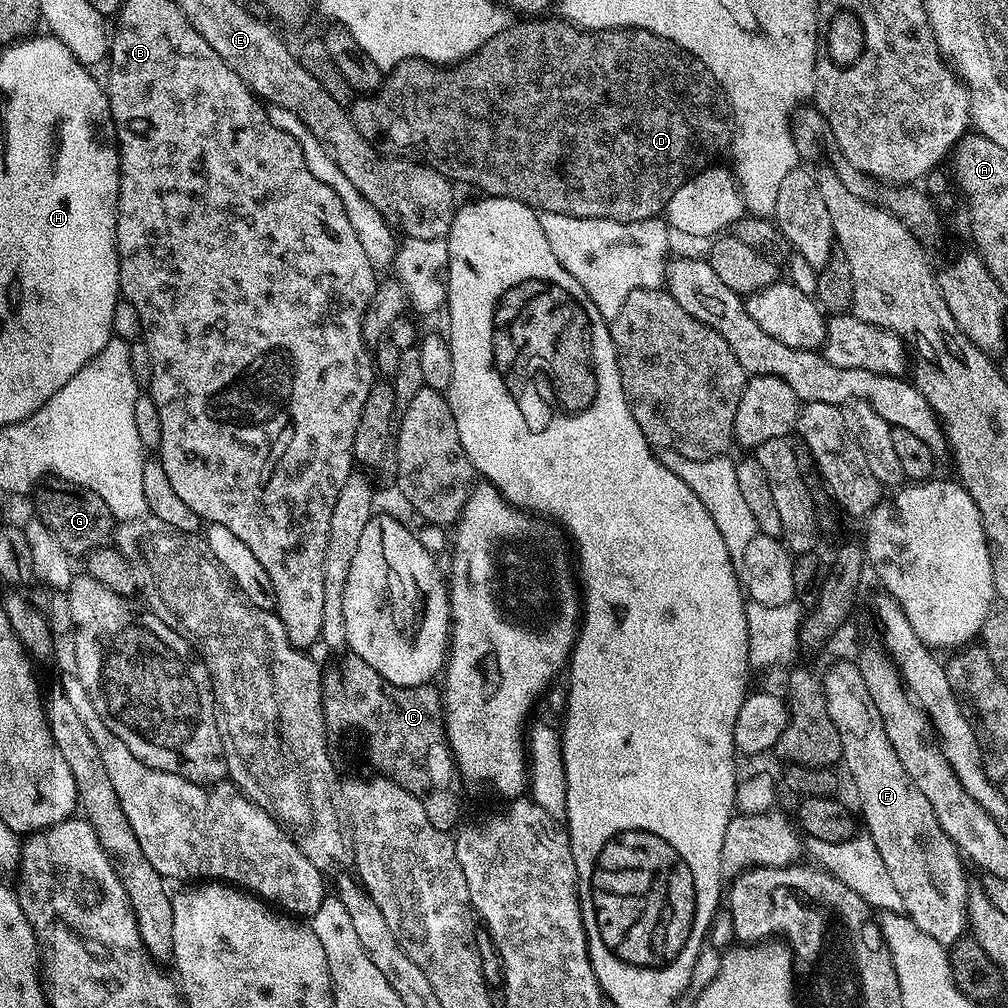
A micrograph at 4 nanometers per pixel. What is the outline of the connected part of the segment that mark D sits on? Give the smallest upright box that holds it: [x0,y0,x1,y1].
[371,18,734,224]

